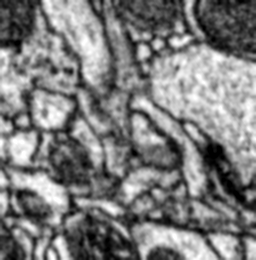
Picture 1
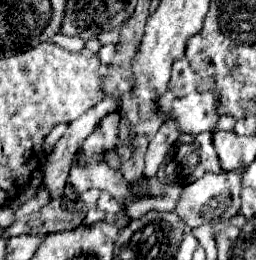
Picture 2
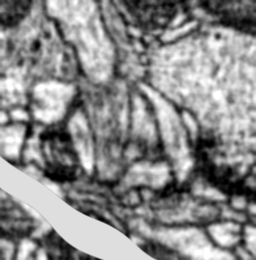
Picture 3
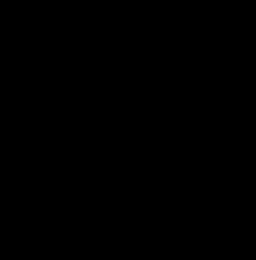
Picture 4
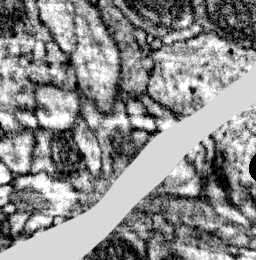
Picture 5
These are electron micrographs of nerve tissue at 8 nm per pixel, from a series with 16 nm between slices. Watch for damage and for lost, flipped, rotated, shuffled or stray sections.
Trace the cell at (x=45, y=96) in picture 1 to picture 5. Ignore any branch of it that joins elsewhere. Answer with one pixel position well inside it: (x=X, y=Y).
(x=59, y=111)

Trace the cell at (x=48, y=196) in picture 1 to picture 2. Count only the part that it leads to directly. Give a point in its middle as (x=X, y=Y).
(x=215, y=197)

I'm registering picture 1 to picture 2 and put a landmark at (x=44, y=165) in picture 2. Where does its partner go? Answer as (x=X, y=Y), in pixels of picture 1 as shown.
(x=206, y=164)

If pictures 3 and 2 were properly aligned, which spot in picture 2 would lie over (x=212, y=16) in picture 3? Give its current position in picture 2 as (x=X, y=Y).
(x=38, y=37)

